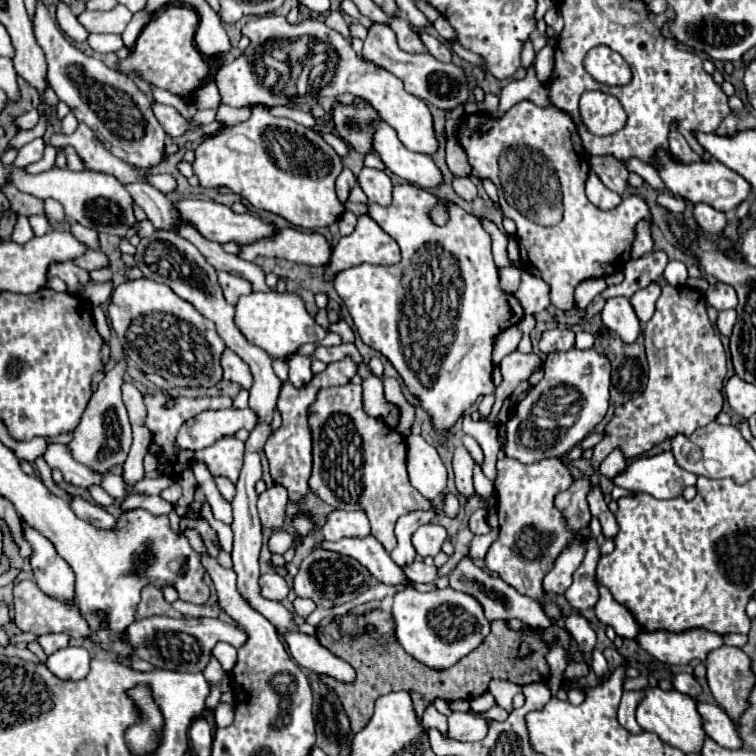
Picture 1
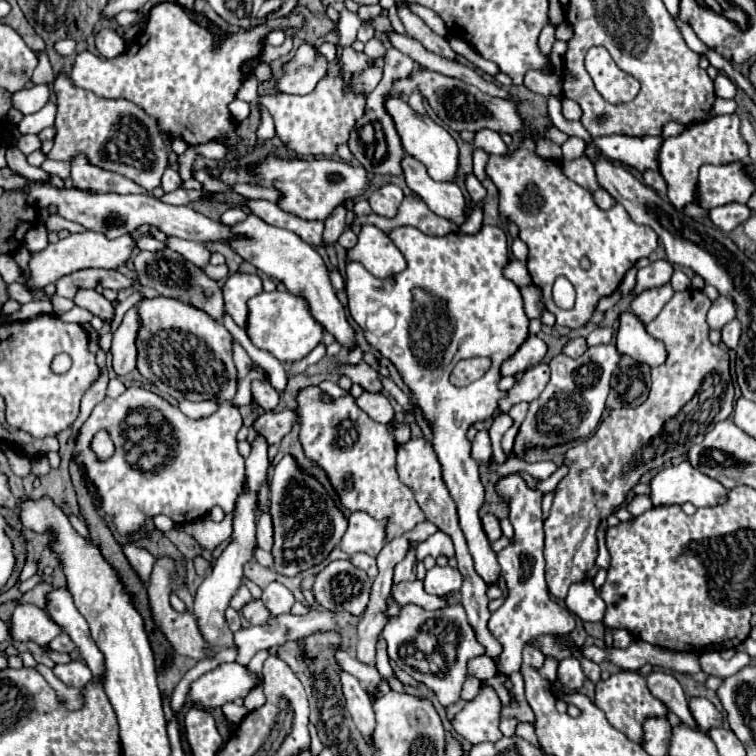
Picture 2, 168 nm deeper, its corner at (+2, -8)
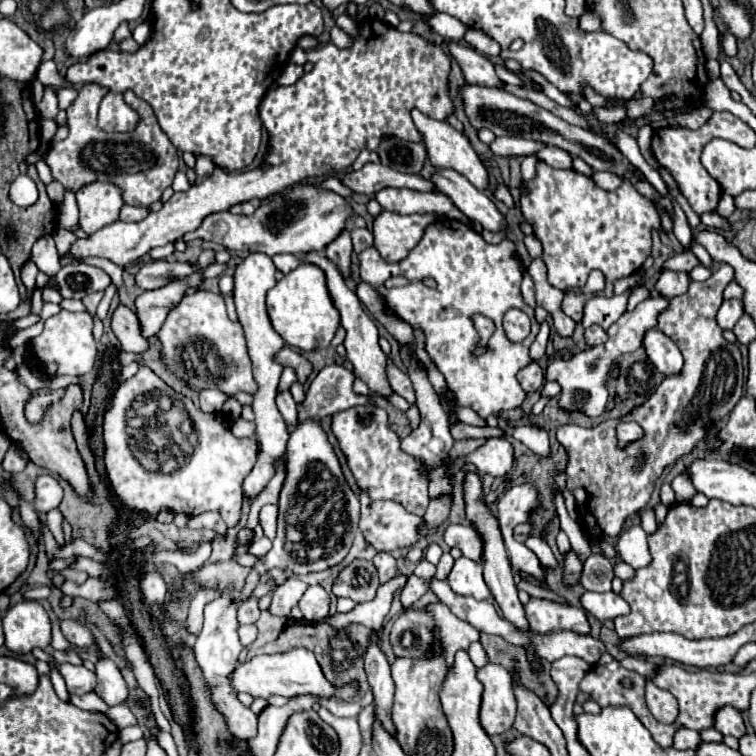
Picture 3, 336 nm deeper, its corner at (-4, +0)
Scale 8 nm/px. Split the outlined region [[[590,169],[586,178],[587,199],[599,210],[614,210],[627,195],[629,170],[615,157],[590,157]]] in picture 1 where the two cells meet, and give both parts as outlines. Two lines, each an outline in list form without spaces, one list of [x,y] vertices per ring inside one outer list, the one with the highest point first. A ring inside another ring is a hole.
[[[600,156],[590,157],[590,169],[598,174],[601,182],[623,198],[627,195],[627,183],[629,170],[624,163],[616,160],[615,157]]]
[[[592,170],[588,172],[585,190],[589,202],[603,211],[614,210],[621,204],[623,199],[621,195],[609,190],[609,188],[601,182],[598,174]]]

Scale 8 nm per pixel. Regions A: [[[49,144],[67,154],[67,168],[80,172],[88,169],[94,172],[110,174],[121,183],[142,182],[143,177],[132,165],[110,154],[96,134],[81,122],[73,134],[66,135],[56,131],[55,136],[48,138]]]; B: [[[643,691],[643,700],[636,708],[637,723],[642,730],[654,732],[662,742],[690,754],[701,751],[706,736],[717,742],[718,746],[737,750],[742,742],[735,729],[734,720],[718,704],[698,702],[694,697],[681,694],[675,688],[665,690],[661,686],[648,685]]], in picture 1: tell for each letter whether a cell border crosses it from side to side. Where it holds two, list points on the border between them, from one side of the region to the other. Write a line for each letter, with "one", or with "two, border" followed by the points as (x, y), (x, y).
A: two, border (63, 149), (70, 145), (85, 167)
B: two, border (697, 701), (696, 711), (700, 715), (702, 729), (706, 735)

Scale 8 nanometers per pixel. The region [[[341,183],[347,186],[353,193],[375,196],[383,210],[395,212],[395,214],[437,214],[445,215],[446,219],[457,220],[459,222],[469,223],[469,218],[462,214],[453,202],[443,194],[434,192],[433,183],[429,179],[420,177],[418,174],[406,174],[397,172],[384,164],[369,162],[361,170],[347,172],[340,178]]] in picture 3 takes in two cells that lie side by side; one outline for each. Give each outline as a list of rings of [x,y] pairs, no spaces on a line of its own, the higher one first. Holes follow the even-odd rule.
[[[369,162],[361,170],[347,172],[340,178],[341,183],[347,186],[353,193],[373,196],[383,188],[409,188],[432,192],[433,183],[429,179],[420,177],[418,174],[406,174],[397,172],[384,164]]]
[[[383,188],[374,195],[381,205],[383,210],[389,212],[395,212],[395,214],[409,215],[409,214],[437,214],[445,215],[446,219],[457,220],[459,222],[469,223],[469,218],[462,214],[453,202],[449,201],[449,198],[443,194],[437,192],[423,192],[420,190],[410,190],[409,188]]]

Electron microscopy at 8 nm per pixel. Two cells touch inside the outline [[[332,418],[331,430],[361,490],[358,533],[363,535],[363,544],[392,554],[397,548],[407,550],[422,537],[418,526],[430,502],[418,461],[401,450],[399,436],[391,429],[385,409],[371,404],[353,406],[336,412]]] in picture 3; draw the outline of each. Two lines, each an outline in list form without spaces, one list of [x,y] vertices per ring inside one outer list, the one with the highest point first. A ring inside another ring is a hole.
[[[371,404],[353,406],[333,414],[331,430],[341,452],[347,458],[347,465],[351,470],[359,490],[375,501],[392,501],[401,504],[405,510],[417,516],[424,516],[430,502],[426,477],[419,472],[419,463],[409,454],[401,450],[399,436],[391,429],[386,410]]]
[[[361,491],[358,498],[360,501],[358,533],[363,535],[365,546],[371,545],[375,550],[395,554],[397,548],[403,548],[405,551],[422,537],[422,534],[418,533],[422,516],[410,513],[397,502],[371,500],[365,491]]]

